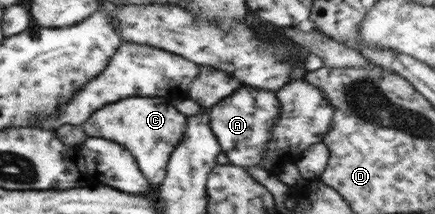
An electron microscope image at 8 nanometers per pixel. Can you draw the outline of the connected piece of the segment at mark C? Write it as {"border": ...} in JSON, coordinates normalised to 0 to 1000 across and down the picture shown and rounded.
{"border":[[[297,449],[237,491],[191,575],[205,640],[239,645],[283,678],[315,752],[320,794],[349,874],[377,850],[391,720],[405,701],[425,621],[430,547],[398,491],[393,458]]]}

